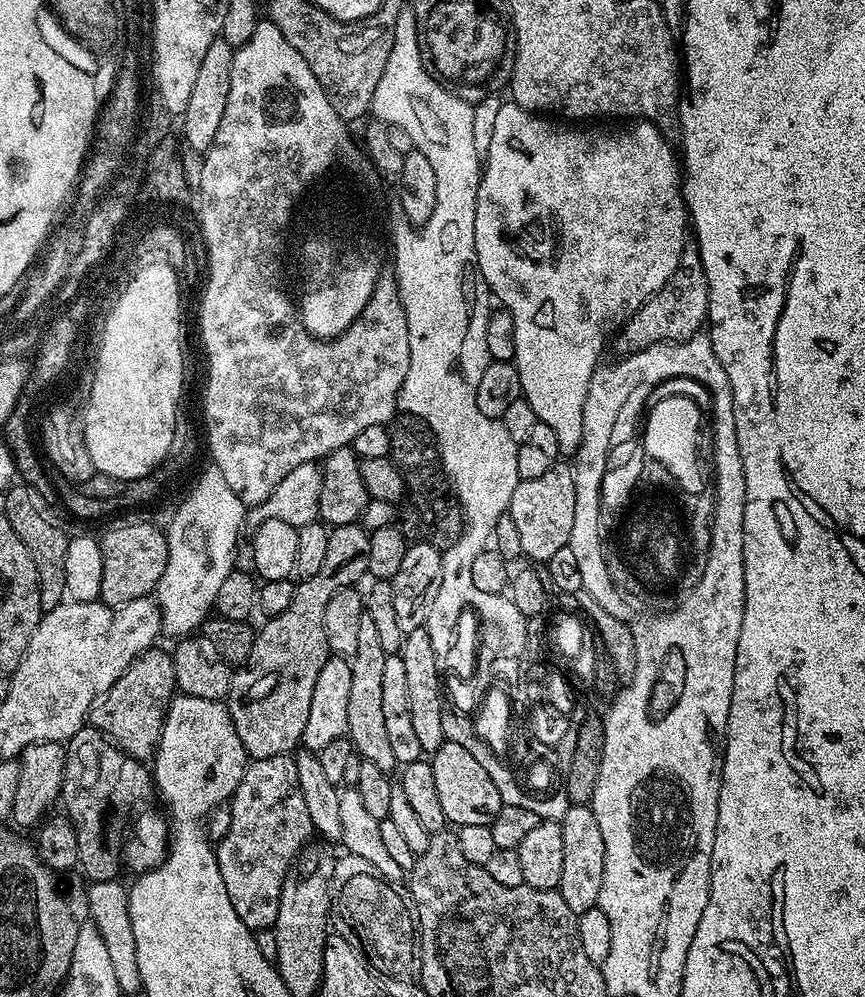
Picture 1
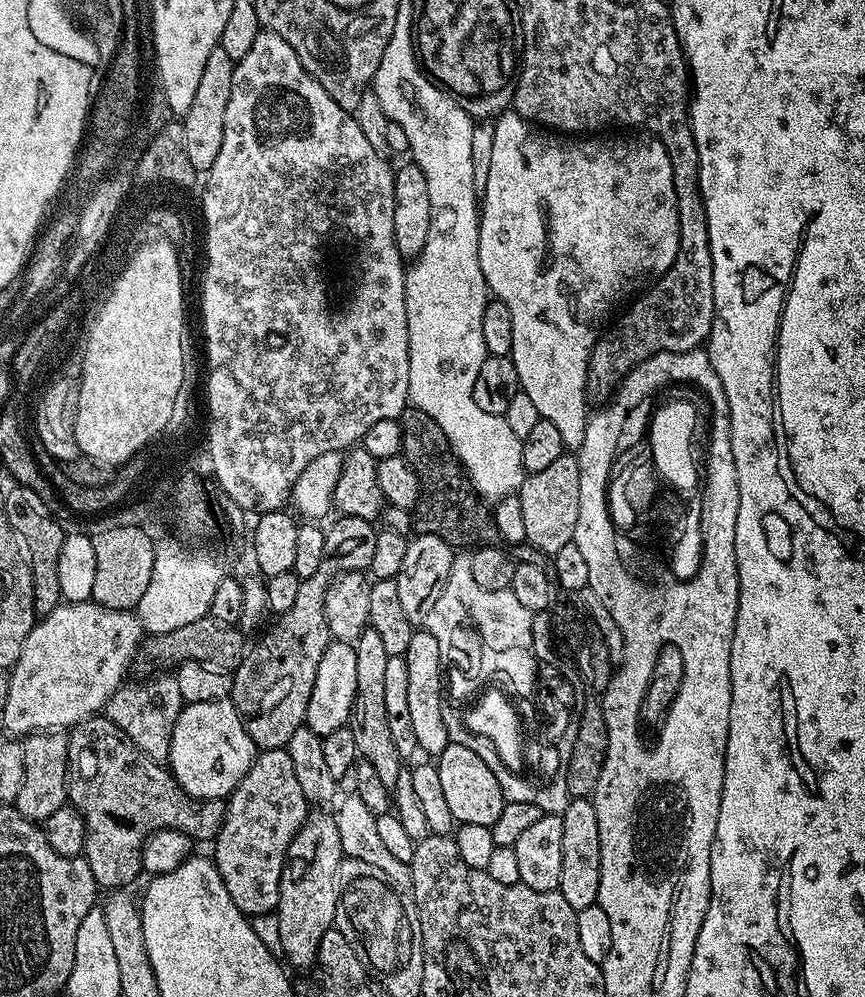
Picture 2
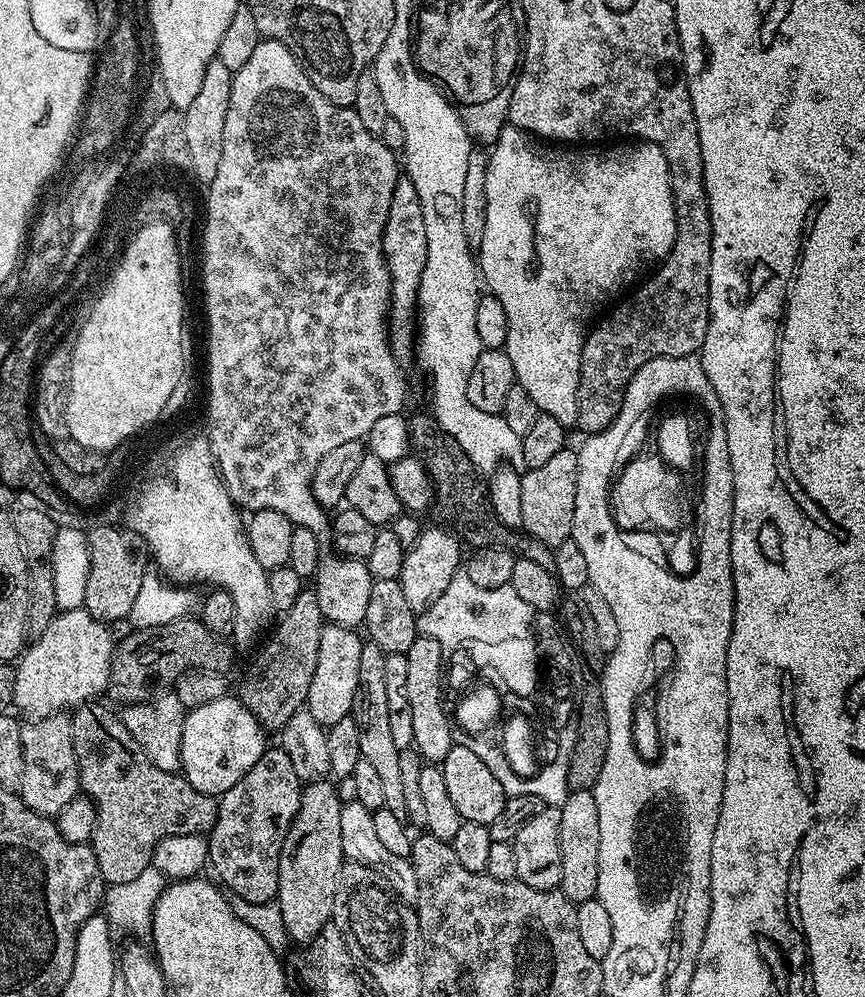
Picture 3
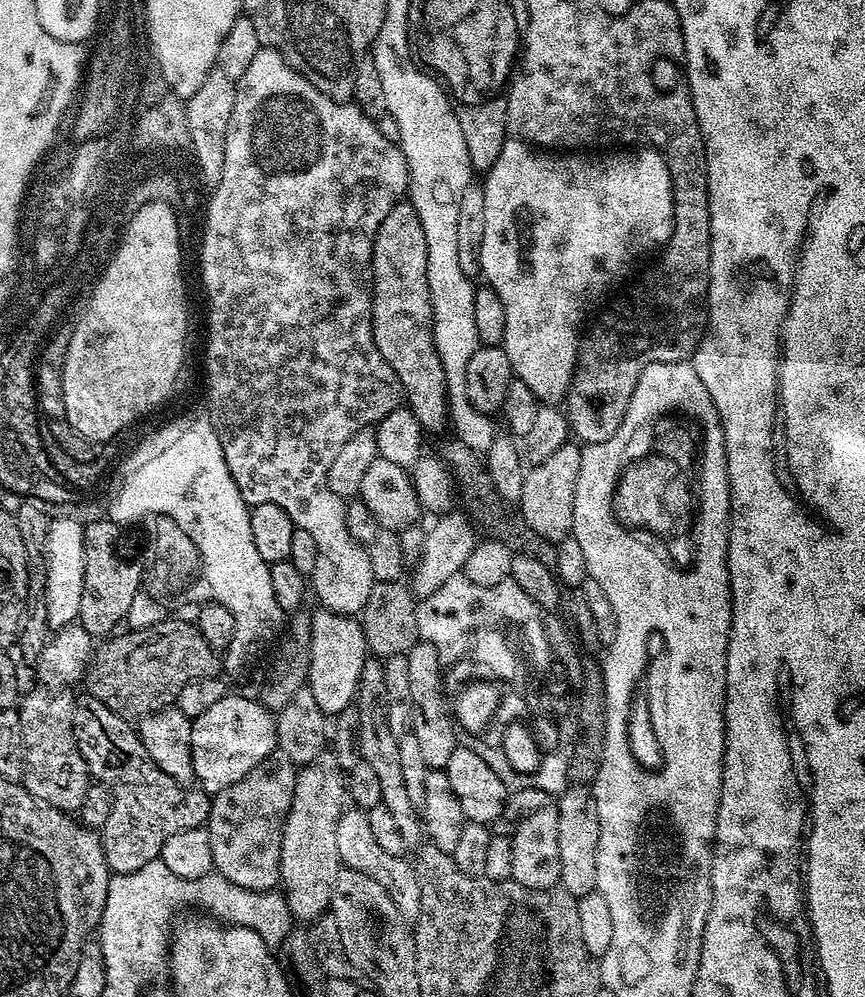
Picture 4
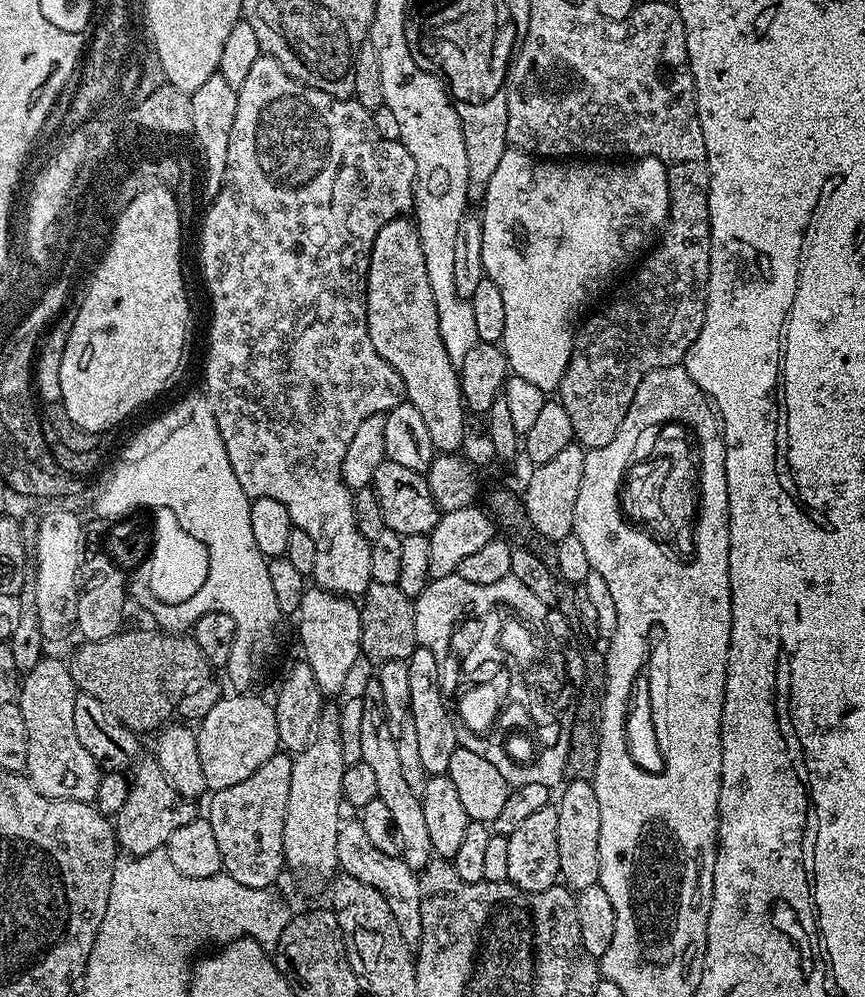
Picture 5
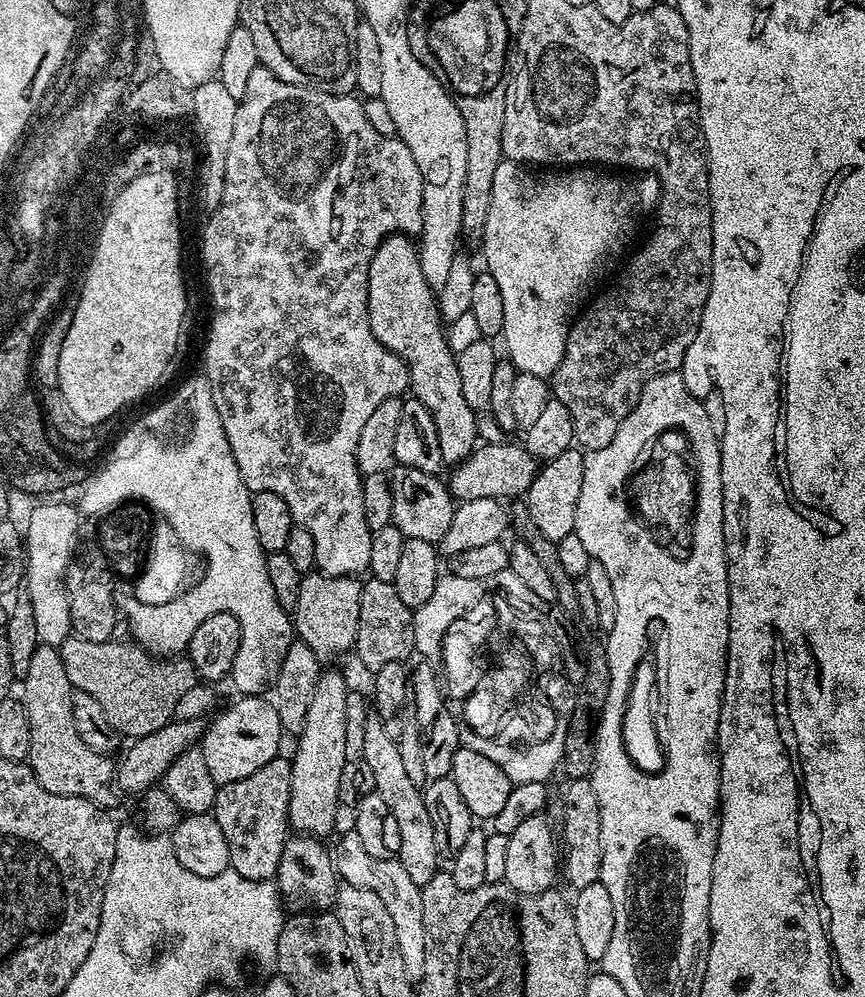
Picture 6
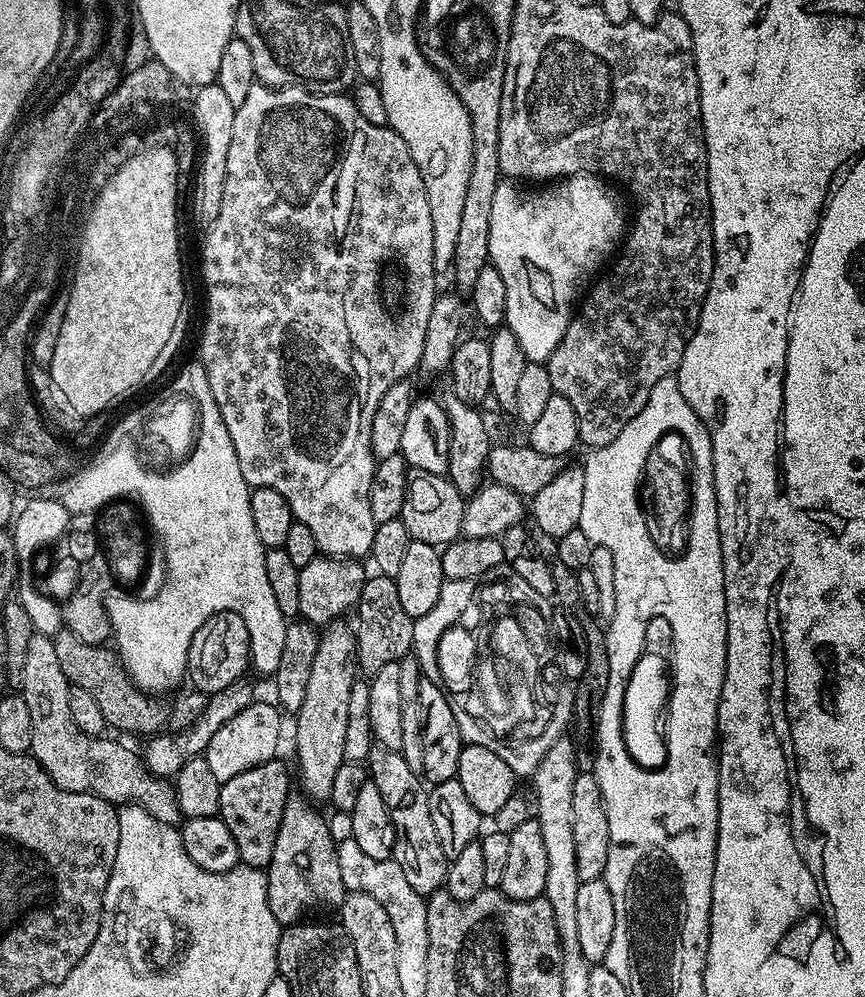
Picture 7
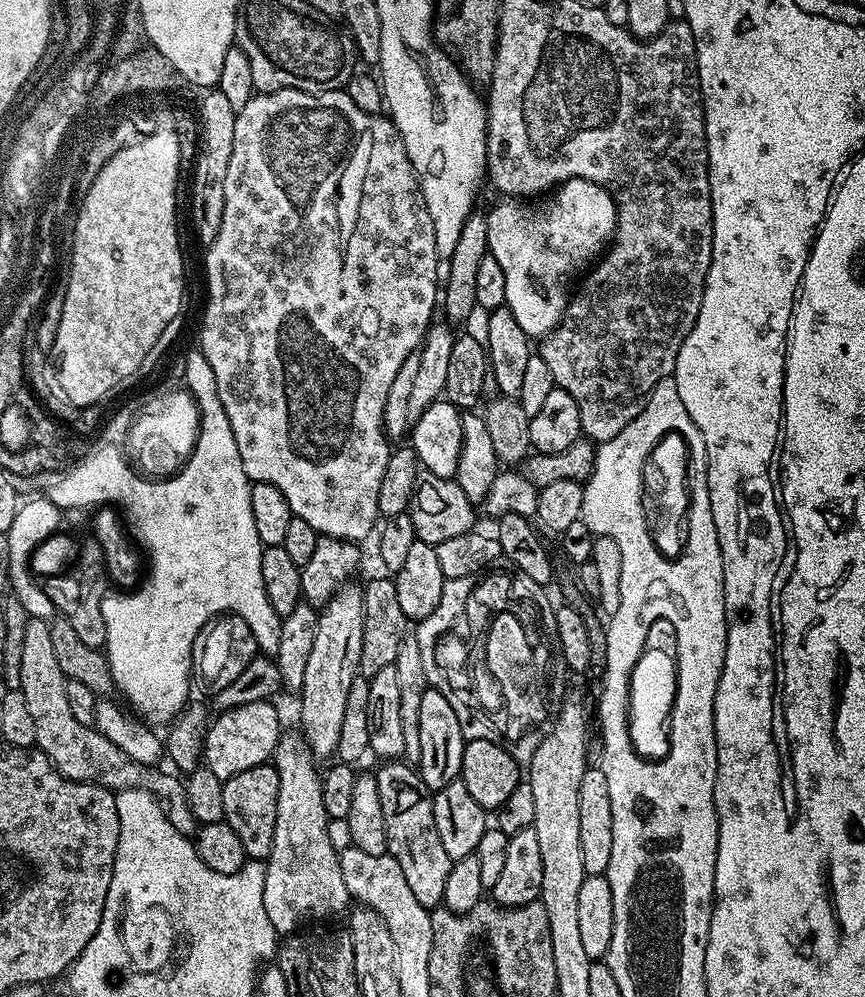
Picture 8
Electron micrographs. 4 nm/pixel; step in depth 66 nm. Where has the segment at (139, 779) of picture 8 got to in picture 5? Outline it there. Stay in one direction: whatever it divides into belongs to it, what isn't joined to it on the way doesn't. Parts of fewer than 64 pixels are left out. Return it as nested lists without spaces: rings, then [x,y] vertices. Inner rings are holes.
[[[52,654],[45,655],[34,670],[23,673],[18,688],[18,703],[26,721],[26,738],[30,738],[26,775],[46,798],[92,802],[98,794],[102,767],[78,742],[78,734],[74,734],[74,702],[77,695],[71,667]]]

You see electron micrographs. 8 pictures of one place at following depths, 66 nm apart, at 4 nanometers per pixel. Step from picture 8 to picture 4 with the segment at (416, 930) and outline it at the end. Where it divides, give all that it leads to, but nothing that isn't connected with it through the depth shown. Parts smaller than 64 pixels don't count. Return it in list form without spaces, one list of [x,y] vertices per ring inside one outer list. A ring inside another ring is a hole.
[[[353,806],[340,815],[337,845],[338,858],[343,867],[358,870],[362,874],[370,874],[370,878],[374,878],[374,882],[378,882],[378,886],[382,886],[382,890],[390,894],[394,906],[398,906],[405,920],[414,922],[418,918],[422,906],[422,894],[418,890],[416,869],[409,861],[407,864],[404,856],[389,854],[387,850],[382,850],[382,846],[378,846],[374,834],[370,831],[370,818],[365,809]]]

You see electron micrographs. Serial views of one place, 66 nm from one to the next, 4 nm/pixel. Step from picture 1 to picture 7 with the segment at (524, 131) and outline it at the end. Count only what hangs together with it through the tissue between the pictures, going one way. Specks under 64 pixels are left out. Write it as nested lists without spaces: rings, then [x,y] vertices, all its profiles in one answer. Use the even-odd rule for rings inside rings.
[[[596,174],[566,176],[547,186],[540,186],[537,192],[527,192],[527,187],[516,182],[501,182],[498,190],[494,190],[494,203],[490,210],[490,254],[491,267],[502,274],[502,282],[506,285],[506,314],[504,324],[518,338],[518,346],[522,346],[522,354],[533,364],[544,364],[554,354],[558,342],[562,342],[562,334],[566,334],[566,326],[571,322],[578,301],[585,295],[586,289],[601,275],[602,269],[609,263],[610,257],[617,251],[618,245],[626,235],[626,216],[624,208],[616,197],[616,192],[608,188],[609,181]]]

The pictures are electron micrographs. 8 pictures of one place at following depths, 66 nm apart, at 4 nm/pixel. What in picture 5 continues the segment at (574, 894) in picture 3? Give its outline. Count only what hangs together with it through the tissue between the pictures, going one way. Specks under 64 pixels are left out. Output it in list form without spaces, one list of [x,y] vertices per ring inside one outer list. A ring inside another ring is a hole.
[[[568,780],[563,785],[560,804],[555,805],[558,814],[558,866],[560,880],[573,893],[586,890],[586,886],[600,883],[600,859],[598,858],[598,830],[602,830],[602,814],[598,811],[598,794],[590,780]]]

